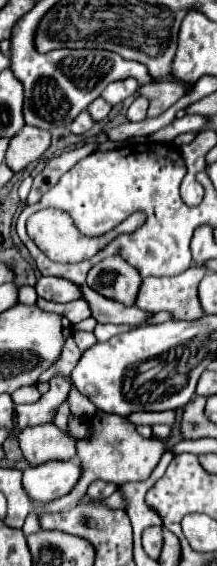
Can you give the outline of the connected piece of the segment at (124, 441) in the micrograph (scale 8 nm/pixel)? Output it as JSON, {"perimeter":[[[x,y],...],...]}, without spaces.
{"perimeter":[[[96,412],[96,416],[92,416],[92,420],[90,420],[90,428],[92,428],[92,438],[78,440],[78,444],[76,444],[78,446],[78,458],[82,462],[82,478],[80,478],[80,482],[76,484],[76,488],[68,496],[58,498],[58,500],[50,502],[48,506],[42,506],[42,508],[34,510],[26,518],[26,522],[22,526],[22,532],[26,536],[30,536],[32,532],[38,532],[40,530],[36,512],[58,512],[58,510],[72,508],[74,504],[78,504],[78,498],[82,494],[86,494],[88,484],[94,482],[94,480],[112,482],[116,486],[122,486],[126,482],[142,482],[142,480],[146,480],[152,474],[152,470],[158,466],[162,454],[166,452],[166,444],[162,440],[142,438],[136,432],[136,426],[130,424],[124,416],[118,416],[118,414]]]}

